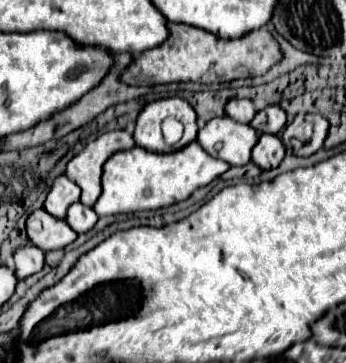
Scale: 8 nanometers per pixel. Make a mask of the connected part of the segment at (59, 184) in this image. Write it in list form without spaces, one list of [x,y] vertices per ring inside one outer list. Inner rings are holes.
[[[65,174],[53,180],[53,186],[45,200],[45,210],[55,218],[65,218],[67,208],[79,200],[79,186],[71,182]]]

